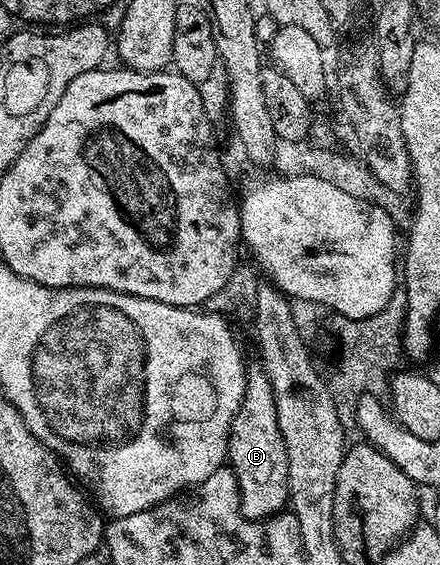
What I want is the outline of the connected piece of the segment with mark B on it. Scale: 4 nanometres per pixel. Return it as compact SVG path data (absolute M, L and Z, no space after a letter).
M255 368L248 369L244 398L228 432L226 461L238 479L242 515L252 521L263 521L288 505L288 460L282 431L278 431L278 411L274 407L270 379L263 368Z

